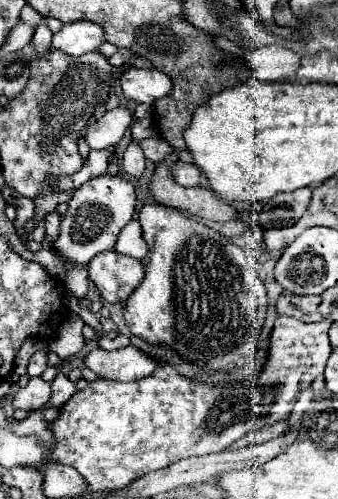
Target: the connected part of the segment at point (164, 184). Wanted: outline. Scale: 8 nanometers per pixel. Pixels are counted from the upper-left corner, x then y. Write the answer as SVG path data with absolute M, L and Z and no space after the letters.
M173 154L155 166L155 172L149 182L149 192L155 202L163 206L187 210L193 216L215 220L215 222L229 222L237 216L237 210L231 204L217 200L217 196L211 190L199 186L197 188L179 186L173 180L173 172L171 172L171 166L177 162L179 158Z

